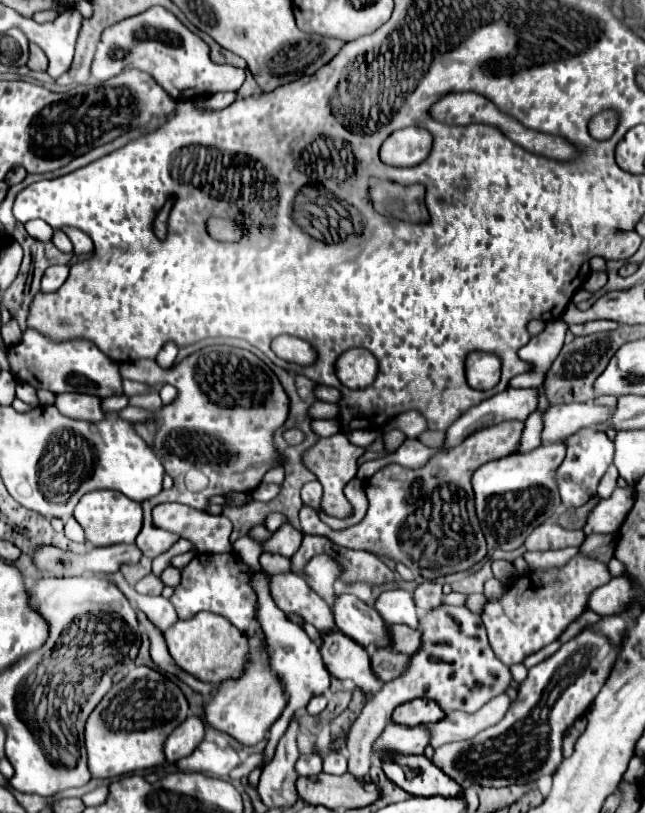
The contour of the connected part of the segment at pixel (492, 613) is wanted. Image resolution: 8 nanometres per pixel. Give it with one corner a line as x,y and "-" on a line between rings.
577,552
565,566
549,570
529,570
513,580
501,598
489,600
483,606
481,618
489,634
495,656
505,664
519,664
529,654
557,640
571,622
575,622
589,604
589,596
595,588
611,580
611,572
605,562

